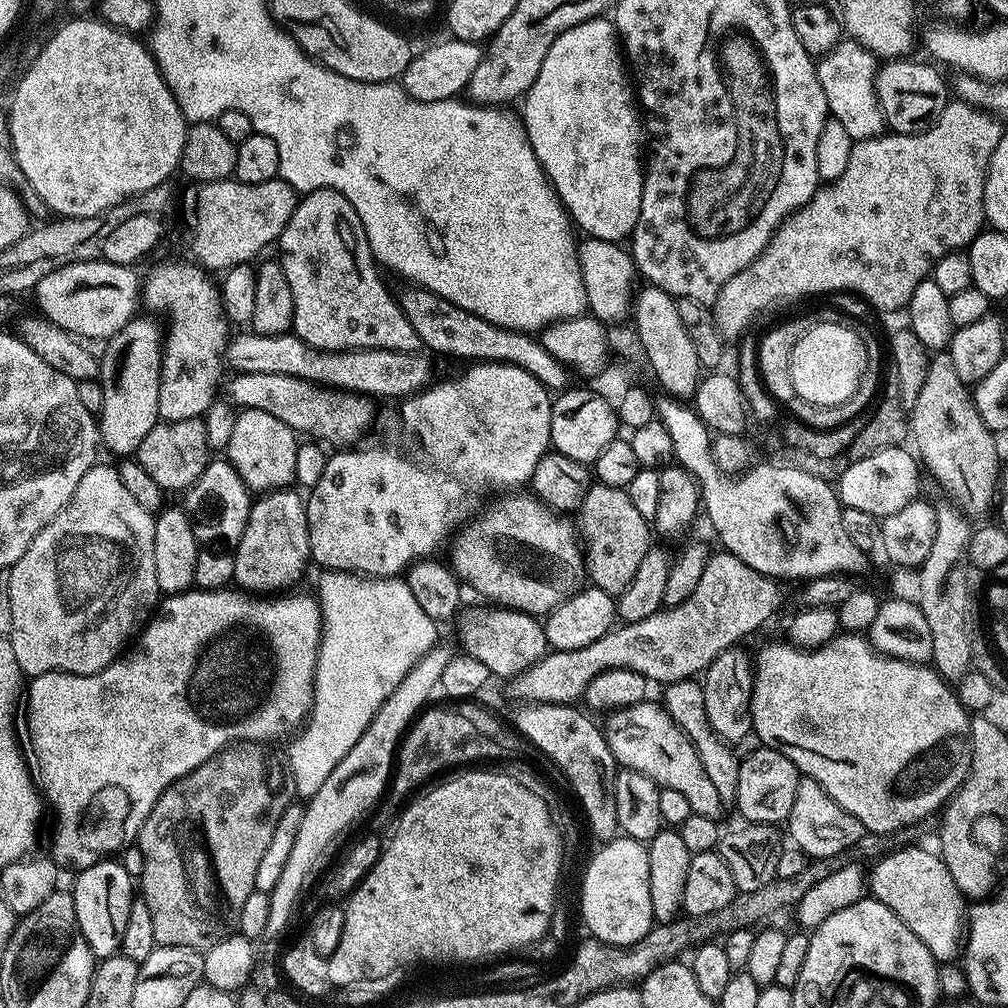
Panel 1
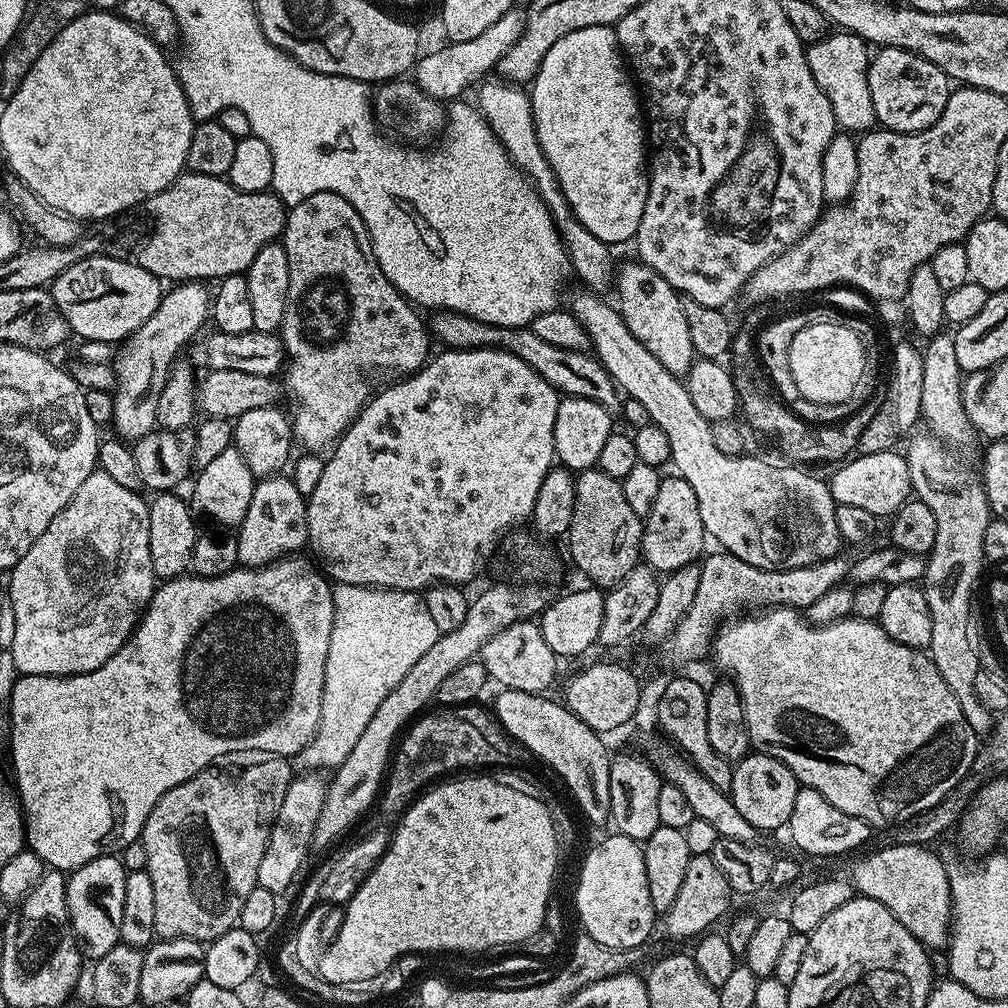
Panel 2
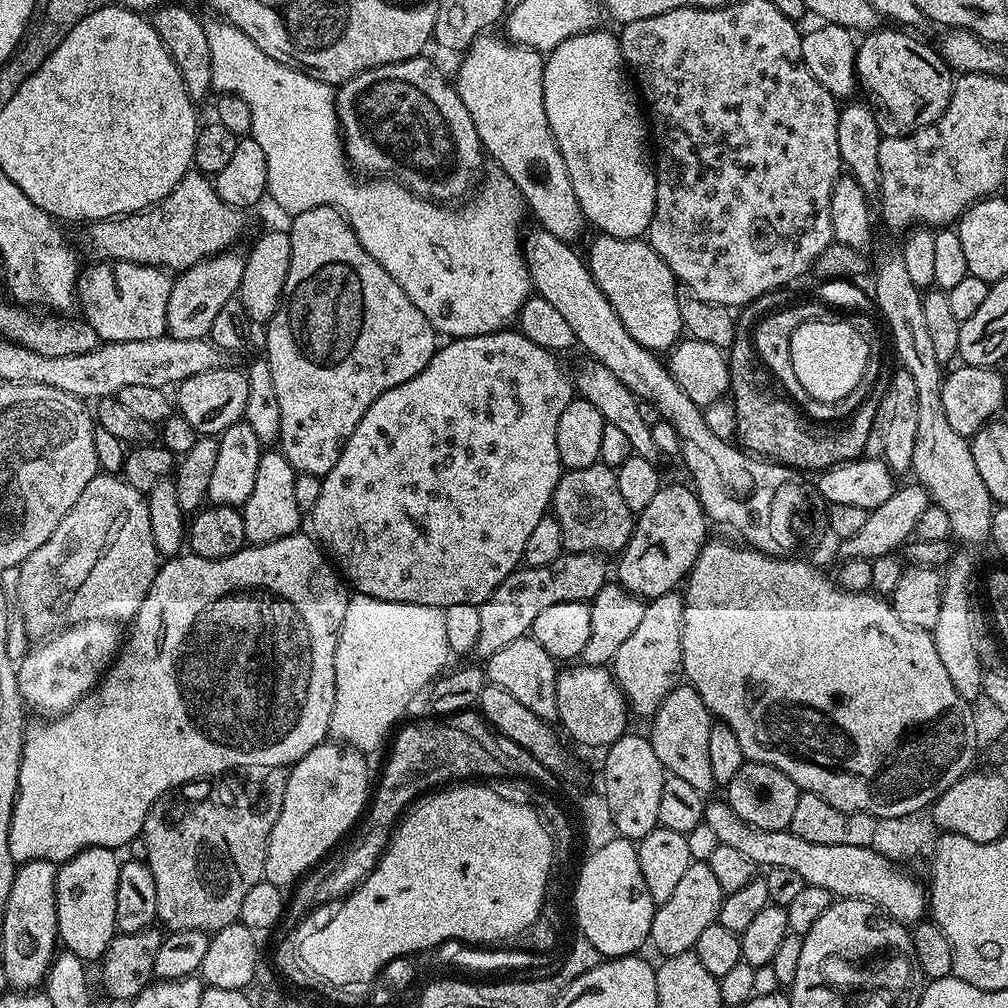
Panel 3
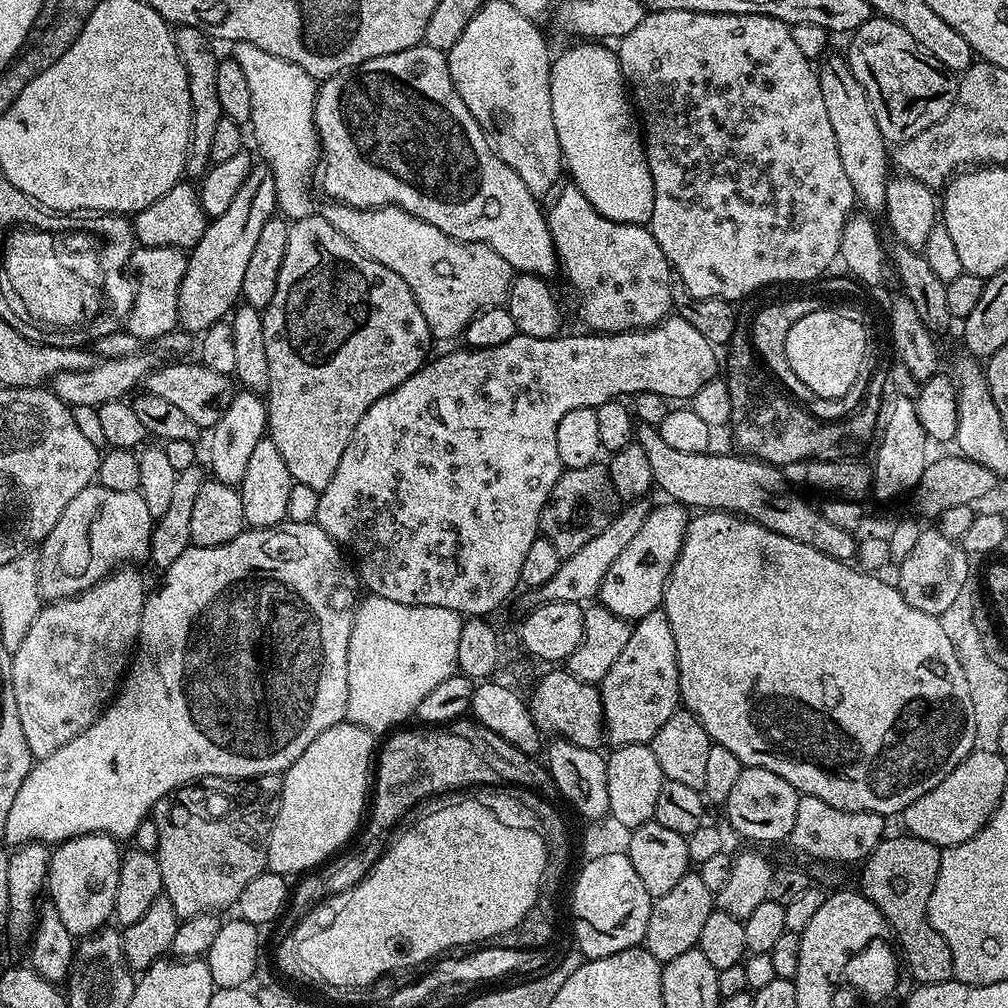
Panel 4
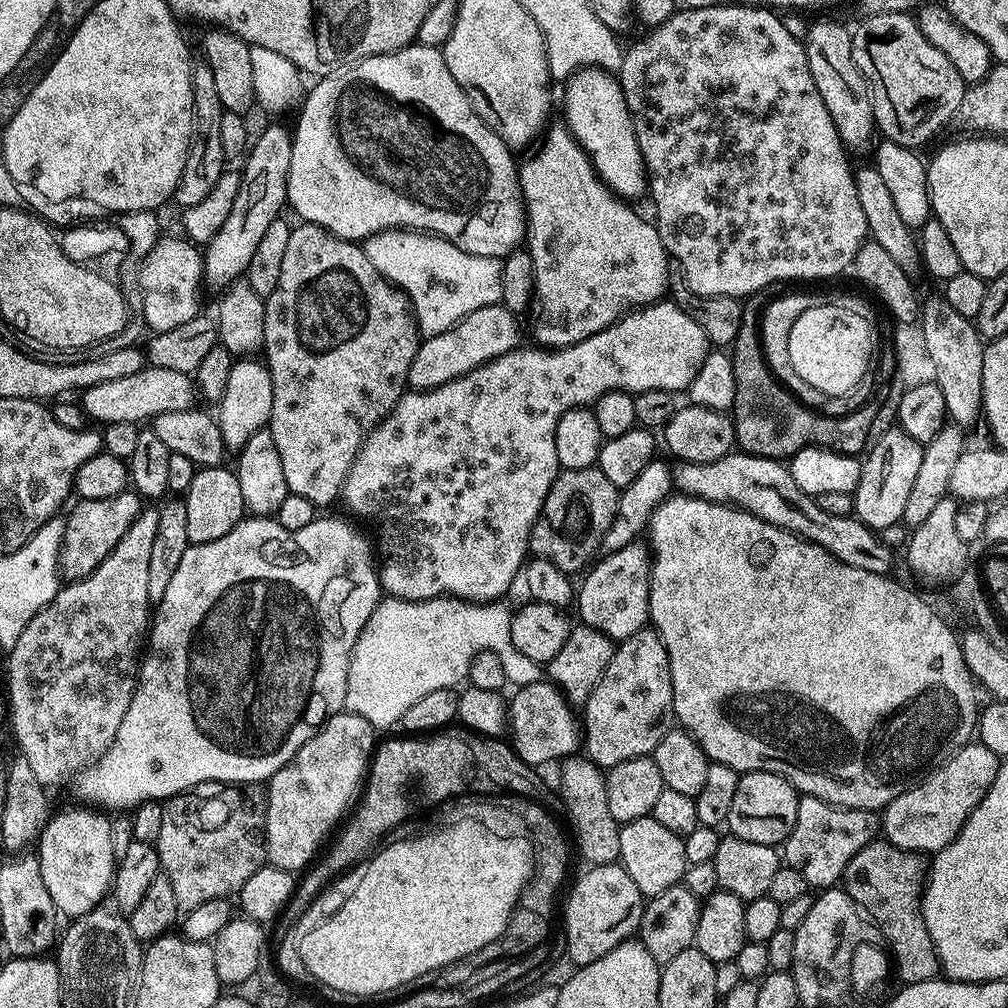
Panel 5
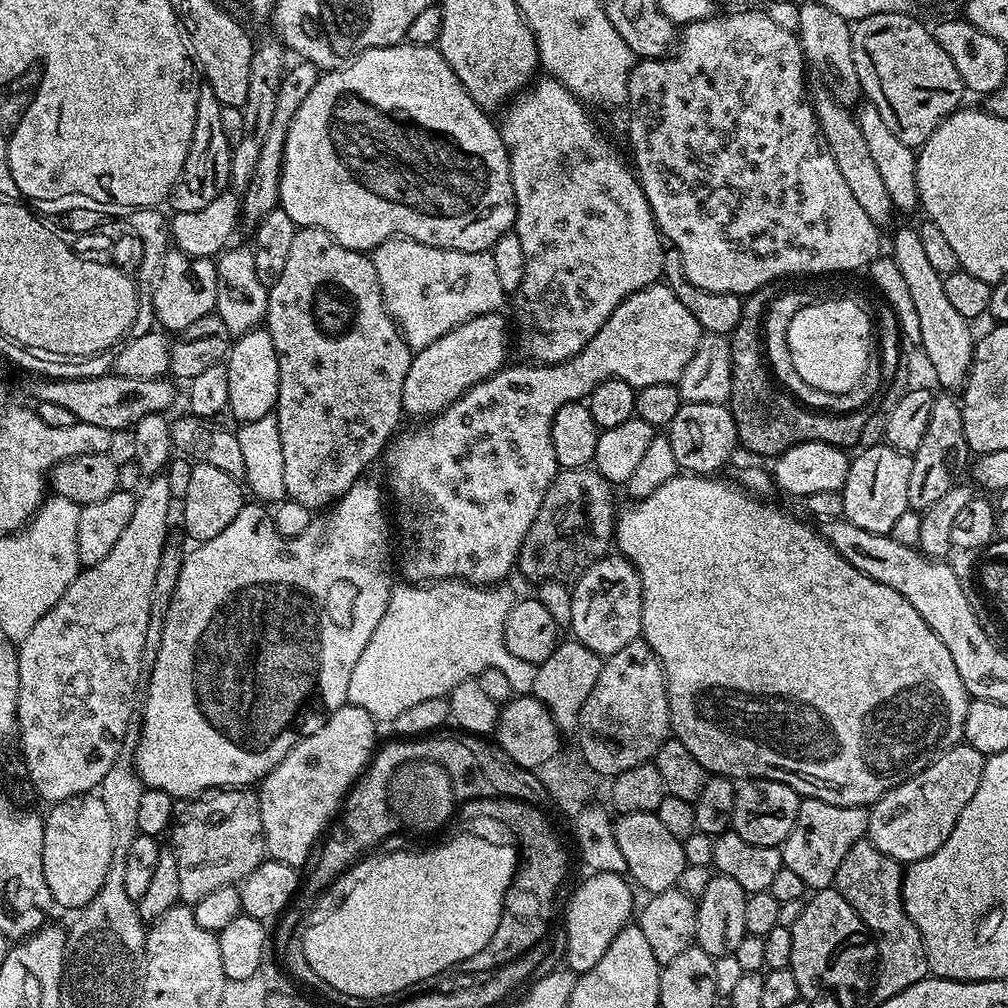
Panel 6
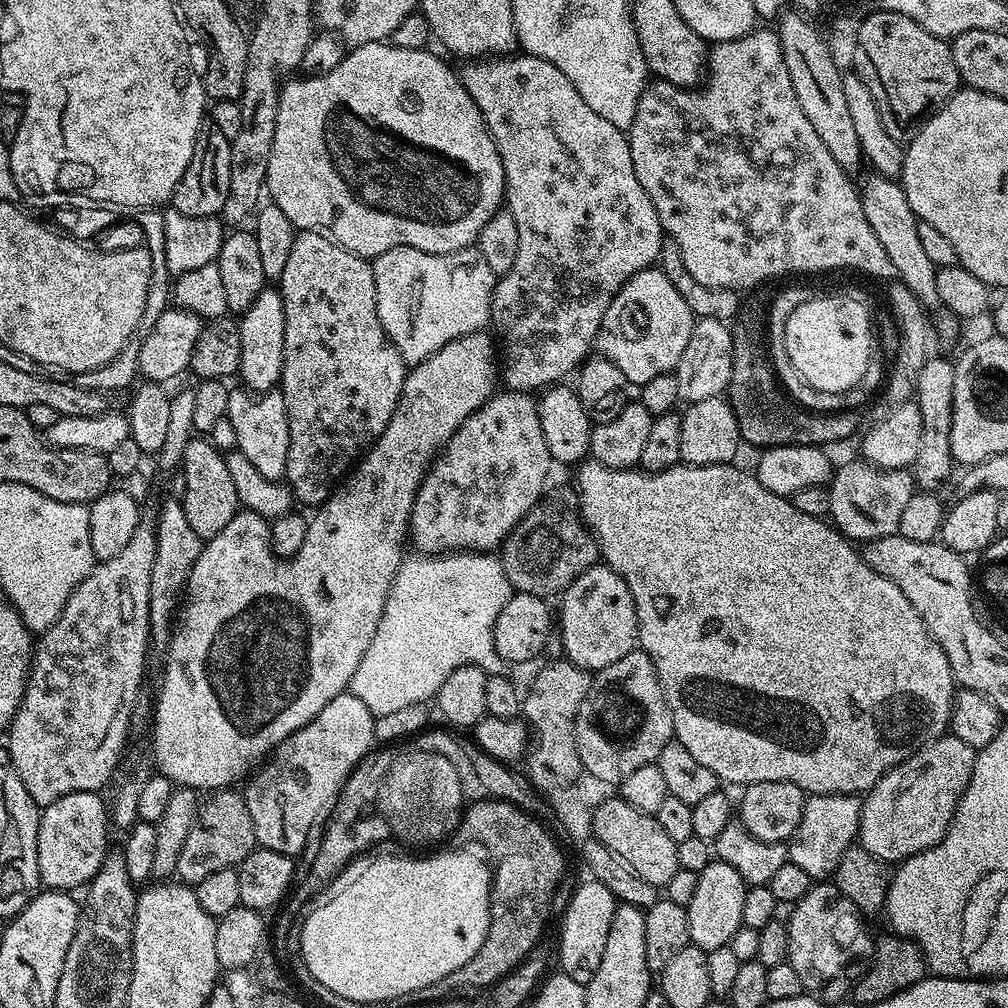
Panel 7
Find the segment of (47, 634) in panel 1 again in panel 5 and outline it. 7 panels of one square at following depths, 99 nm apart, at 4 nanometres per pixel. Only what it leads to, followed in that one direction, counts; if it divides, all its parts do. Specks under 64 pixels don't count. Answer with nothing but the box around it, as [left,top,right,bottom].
[59,490,142,581]

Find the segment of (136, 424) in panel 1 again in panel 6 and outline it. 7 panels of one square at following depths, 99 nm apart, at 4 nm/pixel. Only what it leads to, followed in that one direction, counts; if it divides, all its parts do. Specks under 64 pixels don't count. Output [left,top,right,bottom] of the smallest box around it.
[240,60,321,222]

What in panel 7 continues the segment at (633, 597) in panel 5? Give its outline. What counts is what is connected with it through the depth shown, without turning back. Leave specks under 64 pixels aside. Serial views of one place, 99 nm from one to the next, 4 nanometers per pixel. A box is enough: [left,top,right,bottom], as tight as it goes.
[558,566,638,670]

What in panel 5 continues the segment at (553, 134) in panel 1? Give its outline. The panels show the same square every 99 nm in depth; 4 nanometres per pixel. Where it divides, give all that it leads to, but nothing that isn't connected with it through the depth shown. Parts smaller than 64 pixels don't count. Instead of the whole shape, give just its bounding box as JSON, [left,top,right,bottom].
[564,66,648,202]

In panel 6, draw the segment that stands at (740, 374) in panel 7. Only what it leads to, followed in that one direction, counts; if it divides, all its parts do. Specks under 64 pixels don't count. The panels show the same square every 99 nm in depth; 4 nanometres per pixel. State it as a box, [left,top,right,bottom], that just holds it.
[727,283,869,458]

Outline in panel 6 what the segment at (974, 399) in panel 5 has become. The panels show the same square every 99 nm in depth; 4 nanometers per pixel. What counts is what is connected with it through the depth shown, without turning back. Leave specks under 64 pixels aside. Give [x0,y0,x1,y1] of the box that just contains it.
[890,227,973,390]

